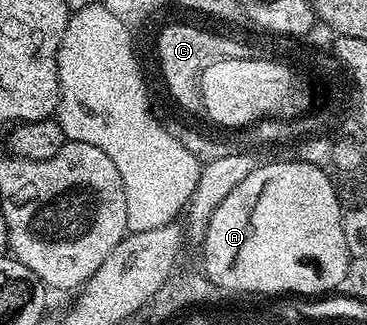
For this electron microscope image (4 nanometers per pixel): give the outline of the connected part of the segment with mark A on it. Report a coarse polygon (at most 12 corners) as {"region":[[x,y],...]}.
{"region":[[261,163],[208,220],[226,292],[316,298],[350,259],[330,178]]}

